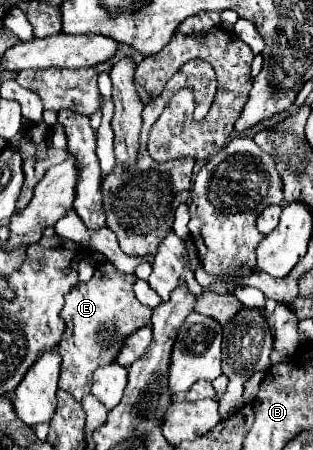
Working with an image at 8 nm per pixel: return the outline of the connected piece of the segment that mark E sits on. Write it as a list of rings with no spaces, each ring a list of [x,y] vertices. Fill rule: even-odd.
[[[98,263],[90,281],[80,281],[76,287],[70,289],[66,305],[60,313],[66,329],[56,347],[62,357],[58,387],[68,391],[76,401],[82,401],[90,393],[92,373],[98,367],[112,365],[124,341],[136,329],[150,325],[150,315],[152,309],[136,299],[132,291],[132,281],[128,277],[118,273],[112,263]]]

